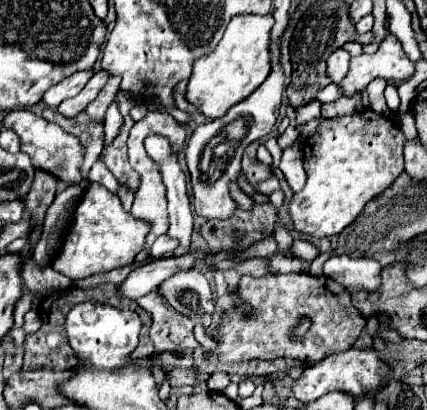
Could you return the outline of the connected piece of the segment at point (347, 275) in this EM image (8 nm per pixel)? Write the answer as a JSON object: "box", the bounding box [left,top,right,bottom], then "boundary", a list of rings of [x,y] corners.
{"box":[324,255,380,289],"boundary":[[[334,255],[324,263],[324,275],[350,289],[378,289],[380,263],[376,259],[352,259],[348,255]]]}

